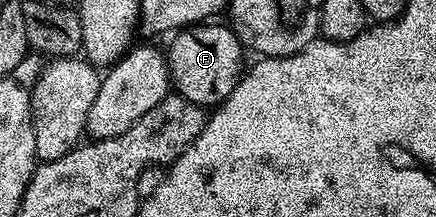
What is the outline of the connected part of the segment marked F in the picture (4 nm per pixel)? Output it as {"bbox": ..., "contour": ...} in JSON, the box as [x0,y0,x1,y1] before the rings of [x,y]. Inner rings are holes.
{"bbox":[166,23,242,107],"contour":[[[201,23],[189,25],[177,32],[166,48],[166,64],[170,81],[179,96],[201,107],[219,106],[234,91],[242,76],[240,52],[242,46],[227,24]]]}

